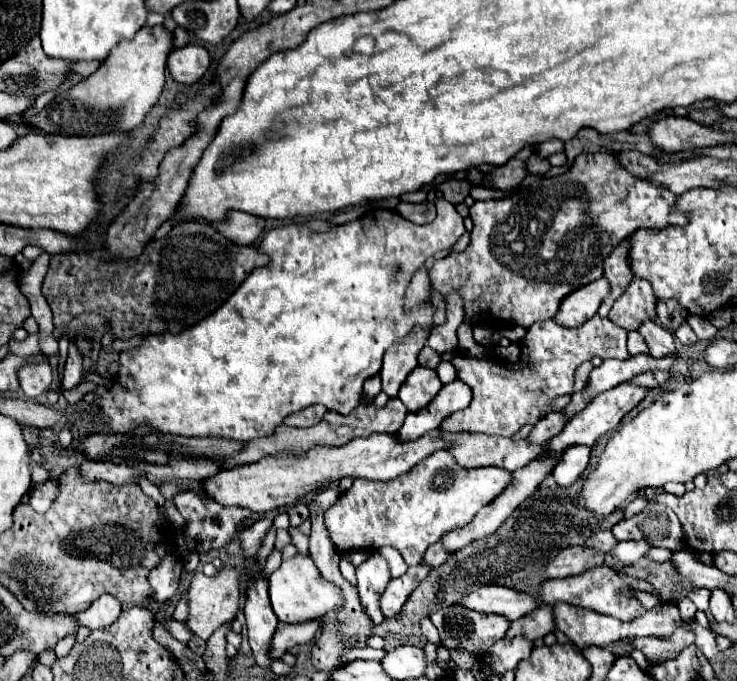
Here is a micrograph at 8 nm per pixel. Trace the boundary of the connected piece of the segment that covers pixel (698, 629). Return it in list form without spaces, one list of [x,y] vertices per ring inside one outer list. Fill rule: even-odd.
[[[689,620],[685,624],[685,628],[689,628],[693,634],[695,634],[695,646],[699,646],[699,650],[703,652],[705,658],[711,658],[717,654],[717,644],[715,644],[715,636],[711,630],[703,628],[699,622],[695,620]]]

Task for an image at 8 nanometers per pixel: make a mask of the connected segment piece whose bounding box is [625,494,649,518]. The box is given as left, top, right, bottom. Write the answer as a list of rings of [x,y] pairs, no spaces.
[[[639,494],[633,502],[629,502],[629,506],[627,506],[627,510],[625,510],[625,518],[639,514],[643,508],[647,508],[647,504],[649,504],[649,500],[647,500],[643,494]]]

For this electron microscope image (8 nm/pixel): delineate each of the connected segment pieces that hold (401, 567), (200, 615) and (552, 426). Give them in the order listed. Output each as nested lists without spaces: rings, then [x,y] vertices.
[[[383,548],[379,552],[383,552],[383,556],[389,560],[389,568],[391,568],[391,576],[393,578],[401,576],[407,570],[407,562],[403,560],[403,556],[395,548]]]
[[[221,568],[215,578],[209,578],[203,572],[195,572],[187,592],[187,606],[189,618],[185,620],[185,626],[203,640],[207,640],[215,632],[215,628],[223,626],[225,622],[231,622],[239,606],[239,580],[235,568]]]
[[[551,412],[549,416],[545,416],[539,424],[533,426],[533,430],[529,432],[527,440],[531,444],[545,444],[549,438],[557,436],[561,432],[561,428],[567,424],[563,412]]]

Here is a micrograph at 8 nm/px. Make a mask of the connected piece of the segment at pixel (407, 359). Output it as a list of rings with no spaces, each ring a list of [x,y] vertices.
[[[415,328],[403,342],[393,344],[385,352],[381,378],[383,378],[383,392],[387,392],[391,398],[397,396],[403,380],[417,366],[417,354],[427,344],[429,332],[431,328]]]

